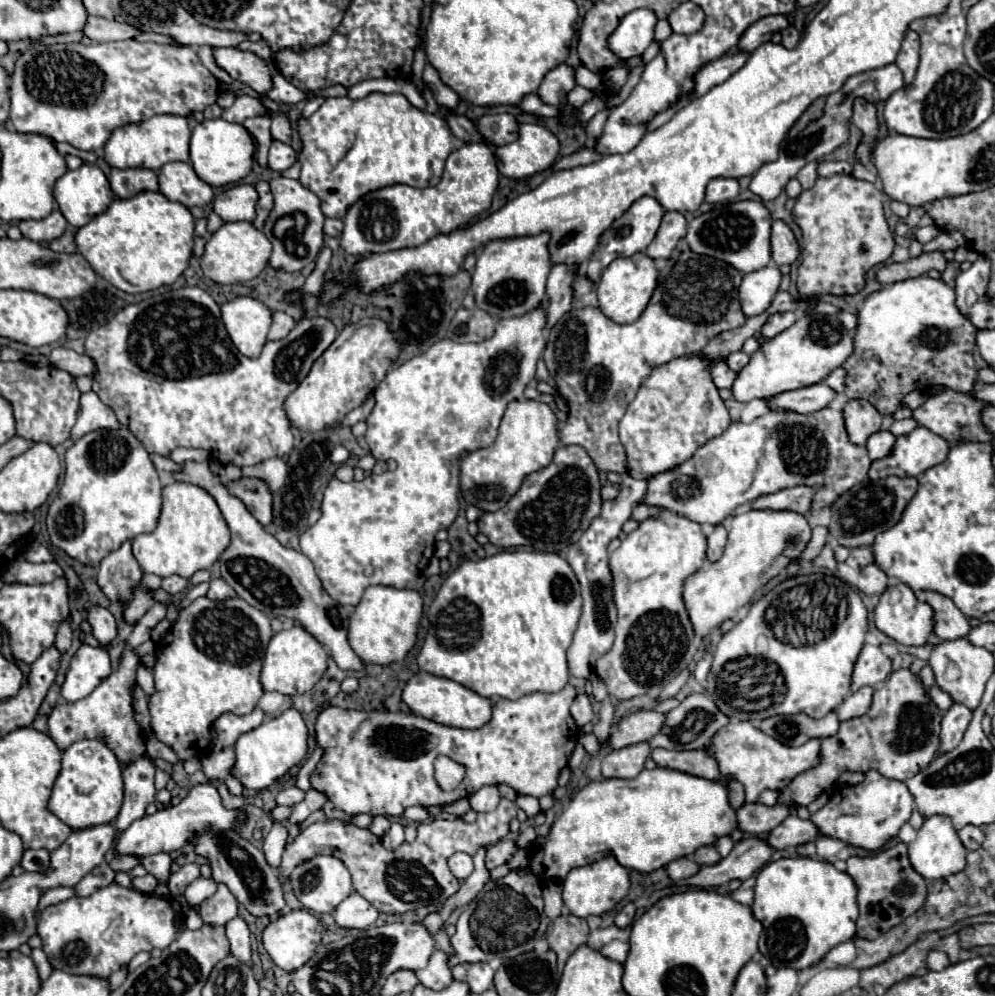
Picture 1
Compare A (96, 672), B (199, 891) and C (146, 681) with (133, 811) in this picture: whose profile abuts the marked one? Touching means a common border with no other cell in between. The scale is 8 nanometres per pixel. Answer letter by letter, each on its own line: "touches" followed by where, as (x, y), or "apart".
A: apart
B: apart
C: apart

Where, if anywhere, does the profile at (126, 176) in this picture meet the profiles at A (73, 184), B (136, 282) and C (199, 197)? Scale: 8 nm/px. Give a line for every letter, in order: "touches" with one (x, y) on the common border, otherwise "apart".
A: touches (111, 188)
B: touches (136, 194)
C: touches (157, 181)

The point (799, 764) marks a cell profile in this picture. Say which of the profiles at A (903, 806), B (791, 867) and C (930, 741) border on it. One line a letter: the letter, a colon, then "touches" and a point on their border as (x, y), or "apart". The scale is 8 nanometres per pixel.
A: apart
B: apart
C: touches (805, 770)

